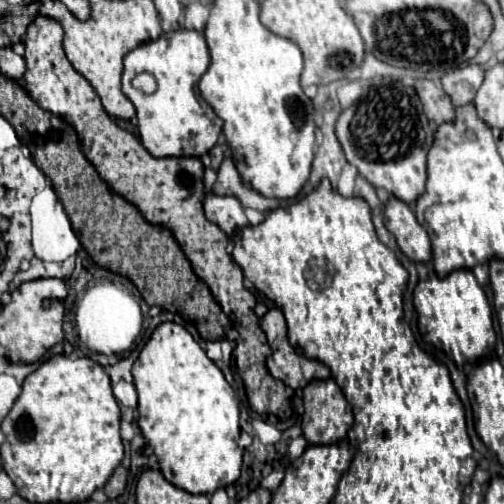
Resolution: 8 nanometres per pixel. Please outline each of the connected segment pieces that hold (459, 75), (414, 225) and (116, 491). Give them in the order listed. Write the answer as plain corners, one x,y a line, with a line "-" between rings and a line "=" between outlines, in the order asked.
465,66
459,70
453,70
441,78
443,90
451,96
451,102
459,106
467,106
473,102
477,88
483,84
485,76
479,66
=
389,198
387,208
387,230
395,236
401,252
411,260
411,262
421,262
429,264
431,262
431,240
425,228
415,218
415,212
409,204
=
117,466
115,472
113,472
113,476
109,478
109,482
105,484
103,490
105,490
105,494
109,498
117,498
119,494
123,494
125,486
127,486
127,470
123,466

